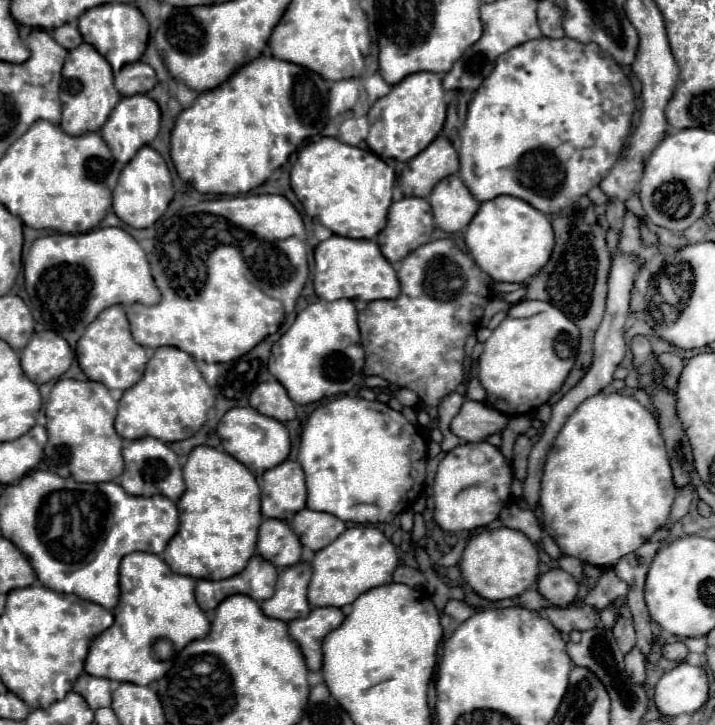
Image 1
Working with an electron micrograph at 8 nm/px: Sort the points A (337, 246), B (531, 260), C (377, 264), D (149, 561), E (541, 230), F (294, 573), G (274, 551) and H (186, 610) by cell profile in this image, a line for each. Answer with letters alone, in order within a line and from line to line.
A C
B E
D H
F
G

